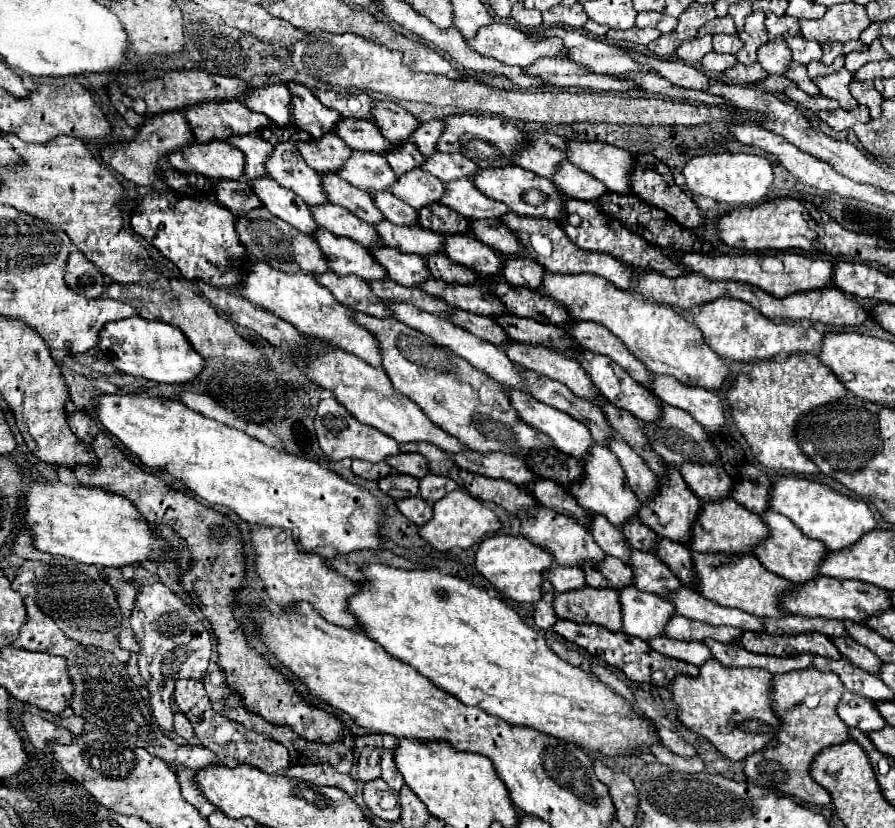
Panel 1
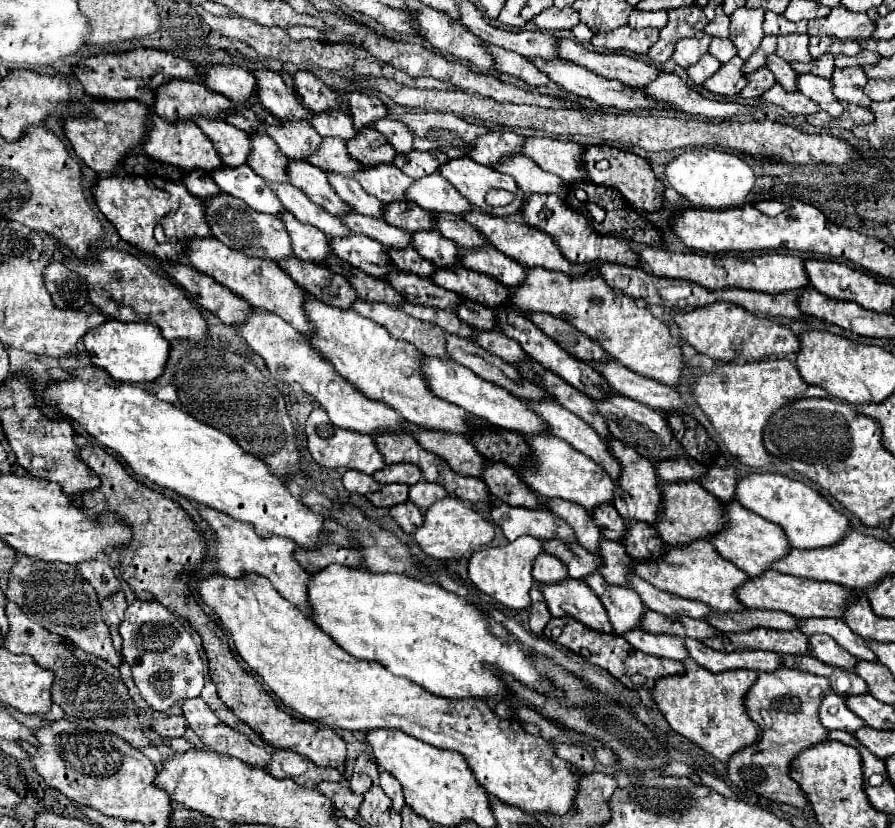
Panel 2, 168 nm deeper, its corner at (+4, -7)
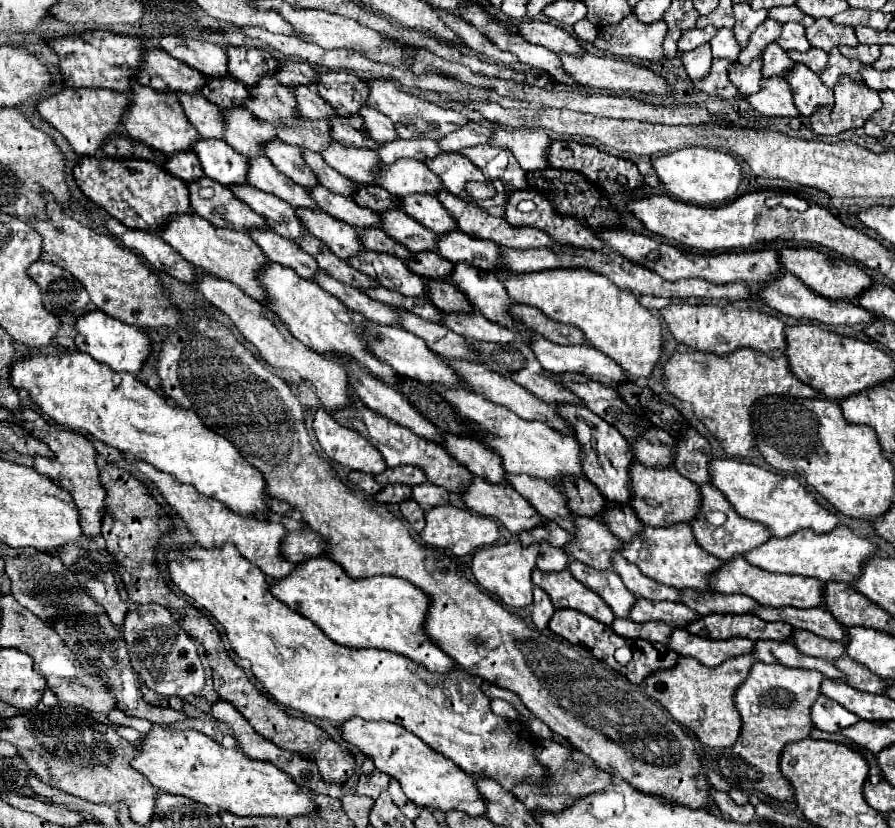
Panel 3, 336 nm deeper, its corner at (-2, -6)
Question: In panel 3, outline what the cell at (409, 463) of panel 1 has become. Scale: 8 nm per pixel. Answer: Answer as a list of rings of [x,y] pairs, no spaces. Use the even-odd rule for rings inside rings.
[[[395,466],[395,468],[387,468],[383,474],[377,474],[375,476],[379,484],[387,486],[387,484],[395,484],[395,482],[401,482],[401,484],[407,484],[407,486],[415,486],[415,484],[421,484],[425,482],[425,472],[417,466]]]

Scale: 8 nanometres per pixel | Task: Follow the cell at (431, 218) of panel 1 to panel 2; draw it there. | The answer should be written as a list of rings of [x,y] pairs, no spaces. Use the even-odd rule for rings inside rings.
[[[393,201],[383,205],[383,219],[399,229],[405,229],[407,233],[433,229],[433,213],[423,211],[411,201]]]

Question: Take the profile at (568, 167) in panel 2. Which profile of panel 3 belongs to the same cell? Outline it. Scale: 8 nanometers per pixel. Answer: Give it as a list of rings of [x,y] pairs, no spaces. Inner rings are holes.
[[[495,130],[495,136],[491,138],[493,146],[503,146],[513,152],[517,162],[523,170],[545,170],[545,150],[549,148],[549,142],[553,142],[545,130]]]

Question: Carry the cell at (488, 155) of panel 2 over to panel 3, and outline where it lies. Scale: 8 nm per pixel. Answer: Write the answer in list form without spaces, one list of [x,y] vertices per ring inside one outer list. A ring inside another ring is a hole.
[[[469,122],[467,126],[459,128],[457,132],[453,134],[447,134],[439,146],[443,152],[459,152],[463,148],[471,148],[471,146],[479,146],[479,144],[489,144],[489,136],[491,136],[491,130],[481,126],[481,124],[475,124],[475,122]]]

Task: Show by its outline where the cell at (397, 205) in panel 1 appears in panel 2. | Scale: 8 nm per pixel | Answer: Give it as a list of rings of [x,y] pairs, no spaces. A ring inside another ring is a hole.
[[[327,173],[329,183],[333,187],[333,191],[347,203],[351,205],[355,211],[361,211],[363,215],[371,215],[371,217],[383,217],[383,203],[371,195],[367,195],[363,191],[363,187],[359,187],[359,183],[351,177],[343,177],[337,173]]]

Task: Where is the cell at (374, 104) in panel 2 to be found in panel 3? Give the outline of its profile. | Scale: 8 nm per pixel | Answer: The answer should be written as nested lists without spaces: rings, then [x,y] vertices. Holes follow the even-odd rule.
[[[329,72],[317,76],[319,94],[337,110],[337,114],[357,114],[365,106],[365,80],[349,72]]]

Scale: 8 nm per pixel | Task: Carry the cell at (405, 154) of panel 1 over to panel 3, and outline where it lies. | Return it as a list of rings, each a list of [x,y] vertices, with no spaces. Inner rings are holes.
[[[337,116],[331,122],[331,134],[337,142],[341,142],[343,146],[357,146],[357,148],[373,148],[377,150],[377,146],[381,146],[379,142],[373,142],[367,134],[365,134],[365,122],[361,122],[361,116],[351,116],[351,118],[343,118]]]

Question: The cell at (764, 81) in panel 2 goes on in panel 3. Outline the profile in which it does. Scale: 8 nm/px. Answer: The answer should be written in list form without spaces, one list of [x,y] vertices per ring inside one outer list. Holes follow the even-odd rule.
[[[755,58],[749,66],[741,66],[741,64],[735,62],[729,68],[729,78],[737,86],[741,96],[749,96],[749,94],[761,90],[761,82],[763,82],[761,58]]]

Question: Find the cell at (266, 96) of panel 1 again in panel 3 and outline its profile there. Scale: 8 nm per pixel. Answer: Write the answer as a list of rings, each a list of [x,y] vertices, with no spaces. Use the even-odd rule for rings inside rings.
[[[163,36],[159,46],[173,58],[185,62],[187,66],[195,68],[197,72],[209,78],[227,78],[229,76],[225,74],[225,50],[217,44]]]

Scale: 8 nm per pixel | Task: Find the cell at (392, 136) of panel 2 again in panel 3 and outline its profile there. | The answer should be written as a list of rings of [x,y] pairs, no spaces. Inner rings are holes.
[[[363,106],[359,110],[359,116],[365,120],[365,132],[377,140],[377,142],[393,142],[393,138],[399,138],[397,136],[397,130],[393,128],[393,122],[381,114],[379,110],[373,110],[369,106]]]

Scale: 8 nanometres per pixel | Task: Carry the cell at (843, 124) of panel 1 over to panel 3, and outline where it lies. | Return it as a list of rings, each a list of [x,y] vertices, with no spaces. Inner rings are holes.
[[[849,78],[841,80],[837,86],[861,86],[861,98],[849,92],[835,92],[835,106],[829,112],[827,108],[819,108],[811,116],[811,128],[815,134],[839,134],[843,130],[861,128],[879,108],[879,92],[873,92],[865,84],[855,84]]]

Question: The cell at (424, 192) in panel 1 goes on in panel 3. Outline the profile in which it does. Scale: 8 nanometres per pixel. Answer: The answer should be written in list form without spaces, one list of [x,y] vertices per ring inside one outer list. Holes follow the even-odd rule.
[[[339,142],[327,146],[321,156],[329,166],[333,166],[345,178],[357,184],[377,184],[377,150],[367,148],[351,148]]]

